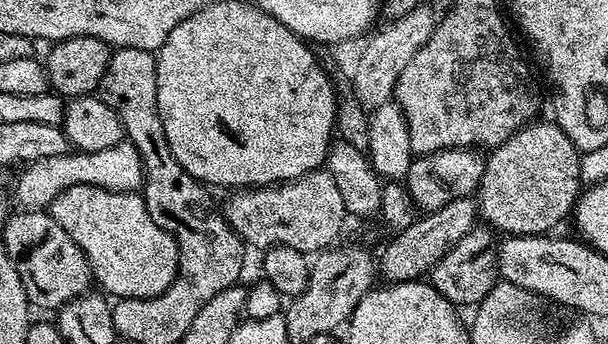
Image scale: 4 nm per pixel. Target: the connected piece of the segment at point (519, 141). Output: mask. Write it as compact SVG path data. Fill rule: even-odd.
M540 123L526 124L505 144L499 144L487 157L478 189L478 212L483 223L491 226L497 233L504 232L503 234L508 236L543 236L551 233L567 216L569 219L570 213L575 209L576 201L580 198L581 152L576 149L574 142L562 131L559 124Z

